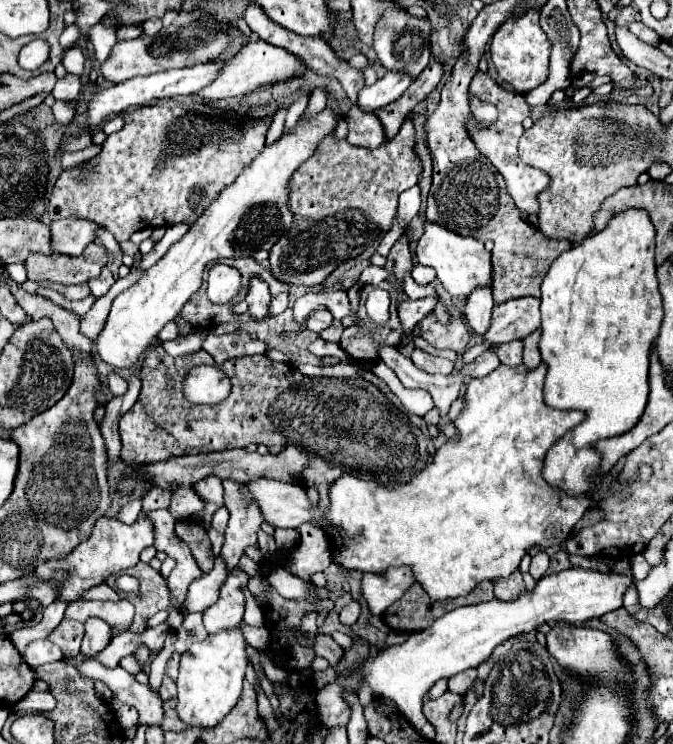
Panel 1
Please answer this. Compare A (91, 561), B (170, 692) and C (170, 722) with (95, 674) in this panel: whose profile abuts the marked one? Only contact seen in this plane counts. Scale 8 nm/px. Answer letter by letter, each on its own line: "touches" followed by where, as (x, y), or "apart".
A: apart
B: touches (160, 696)
C: touches (162, 714)

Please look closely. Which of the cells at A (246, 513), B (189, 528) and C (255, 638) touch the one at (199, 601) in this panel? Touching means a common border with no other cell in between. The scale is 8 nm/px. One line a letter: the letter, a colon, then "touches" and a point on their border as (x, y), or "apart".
A: touches (224, 564)
B: touches (212, 568)
C: apart

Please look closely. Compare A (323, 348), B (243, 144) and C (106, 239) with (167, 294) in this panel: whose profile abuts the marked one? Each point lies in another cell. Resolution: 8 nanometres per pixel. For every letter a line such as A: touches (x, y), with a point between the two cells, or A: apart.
A: apart
B: touches (225, 187)
C: apart

